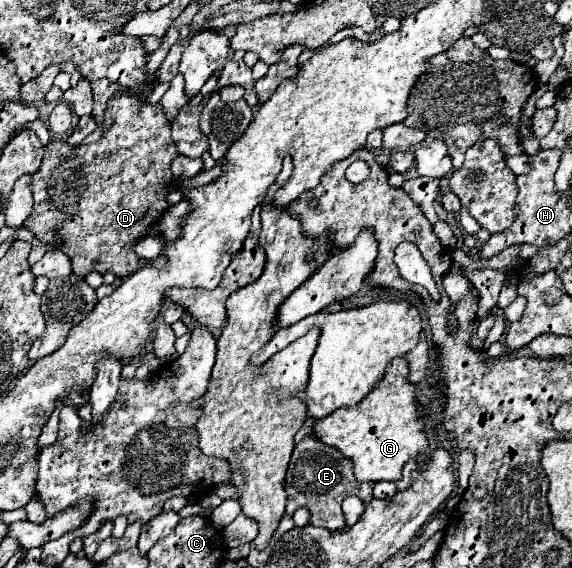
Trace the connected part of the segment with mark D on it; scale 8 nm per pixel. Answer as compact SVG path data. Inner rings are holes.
M116 92L108 100L108 106L106 106L106 112L104 112L104 124L100 128L96 128L90 136L86 136L86 140L82 144L70 148L68 142L50 142L44 150L46 150L46 154L42 158L40 168L34 174L30 174L32 176L30 188L32 188L32 196L34 196L34 208L32 208L32 214L24 222L24 228L30 230L42 244L48 244L52 248L64 250L70 256L70 260L72 260L72 272L78 278L84 278L90 272L104 274L108 270L112 270L116 276L130 276L130 274L134 274L138 270L138 256L134 252L134 246L146 236L146 232L150 230L150 226L156 224L164 216L164 212L168 210L166 196L176 190L176 180L172 176L170 164L178 156L178 152L176 152L176 146L174 146L174 142L170 138L170 124L168 124L166 116L164 116L162 106L160 104L148 104L148 102L140 100L140 98L132 98L128 92L122 92L122 94Z

